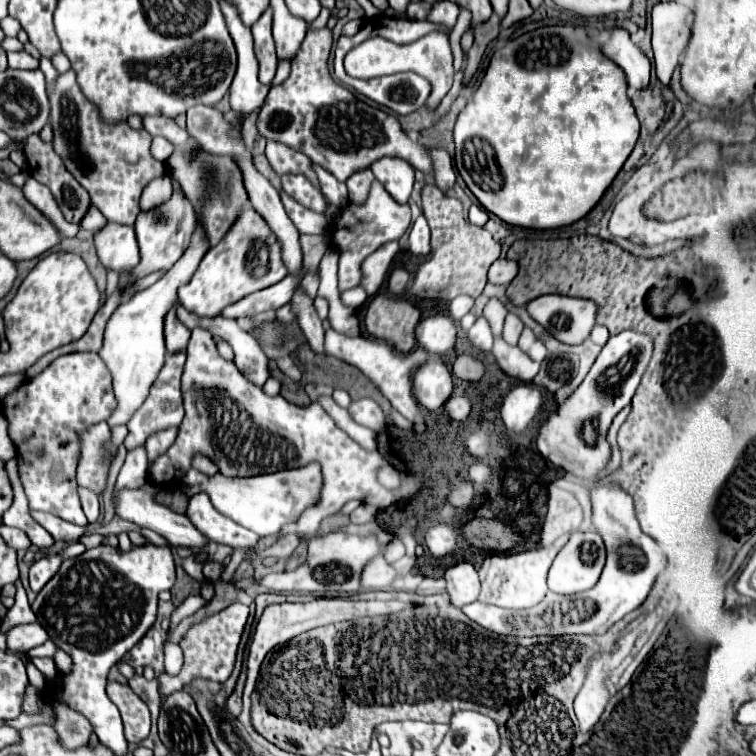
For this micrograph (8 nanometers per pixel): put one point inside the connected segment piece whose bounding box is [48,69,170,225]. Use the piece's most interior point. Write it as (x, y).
(121, 166)

